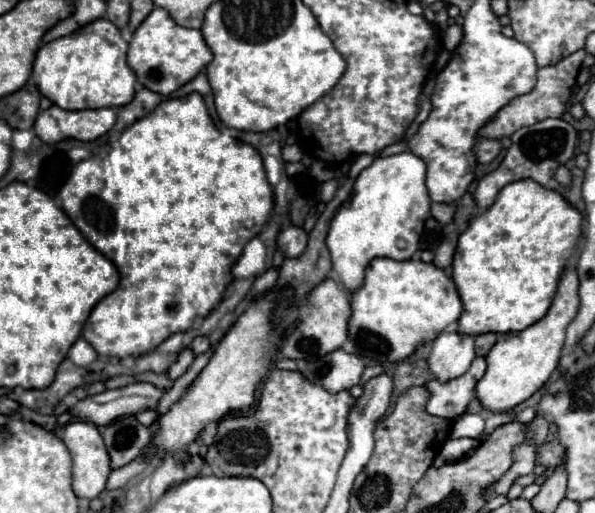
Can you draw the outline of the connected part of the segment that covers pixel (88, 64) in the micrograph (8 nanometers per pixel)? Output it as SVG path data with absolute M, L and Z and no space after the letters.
M107 18L93 20L71 36L41 46L35 54L31 78L43 96L65 110L125 106L135 94L135 74L127 64L127 42Z

